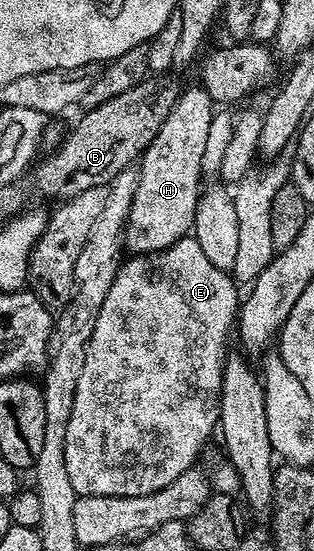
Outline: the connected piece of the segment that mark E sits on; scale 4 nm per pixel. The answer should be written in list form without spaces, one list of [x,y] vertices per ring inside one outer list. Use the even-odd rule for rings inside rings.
[[[186,237],[186,238],[183,238],[183,239],[180,239],[180,240],[179,240],[179,241],[175,241],[175,245],[171,245],[171,246],[170,246],[170,247],[168,247],[168,248],[167,248],[167,249],[163,249],[163,250],[162,250],[162,251],[156,251],[156,252],[155,252],[155,253],[147,253],[147,254],[146,254],[146,255],[133,255],[133,256],[132,256],[132,257],[129,257],[129,258],[126,258],[126,259],[125,259],[125,260],[124,260],[124,262],[122,262],[122,263],[121,263],[121,265],[120,265],[120,271],[119,271],[119,272],[118,272],[118,274],[117,274],[117,276],[116,276],[116,277],[115,277],[115,279],[114,279],[114,284],[113,284],[113,285],[111,285],[111,289],[109,289],[109,290],[108,290],[108,292],[107,292],[107,297],[105,297],[105,298],[104,298],[104,302],[103,302],[103,307],[102,307],[102,309],[101,309],[101,310],[100,310],[100,312],[99,312],[99,319],[98,319],[98,321],[97,321],[97,322],[96,322],[96,324],[95,324],[95,331],[94,331],[94,332],[93,332],[93,333],[92,333],[92,335],[91,335],[91,339],[90,339],[90,341],[89,341],[89,344],[88,344],[88,345],[87,345],[87,347],[86,347],[86,357],[85,357],[85,358],[84,358],[84,360],[83,360],[83,369],[81,369],[81,370],[80,370],[80,376],[79,376],[79,383],[78,383],[78,385],[77,385],[77,386],[76,386],[76,388],[75,388],[75,401],[74,401],[74,404],[73,404],[73,406],[72,406],[72,412],[71,412],[71,419],[70,419],[70,421],[68,421],[68,422],[67,422],[67,439],[66,439],[66,465],[67,465],[67,472],[68,472],[68,476],[69,476],[69,477],[71,477],[71,485],[73,485],[73,486],[74,486],[74,489],[75,489],[75,491],[76,491],[76,492],[78,492],[78,493],[88,493],[88,494],[91,494],[91,495],[126,495],[126,496],[127,496],[127,497],[139,497],[139,496],[140,496],[140,495],[146,495],[146,494],[147,494],[147,493],[155,493],[155,492],[156,492],[156,491],[158,491],[158,490],[159,490],[159,489],[163,489],[163,488],[164,488],[164,487],[166,487],[166,486],[167,486],[167,485],[171,485],[171,481],[175,481],[175,480],[176,480],[176,479],[177,479],[177,478],[179,478],[179,477],[180,477],[180,475],[182,475],[182,474],[183,474],[183,473],[187,473],[187,469],[188,469],[188,468],[189,468],[189,467],[192,467],[192,466],[194,466],[194,464],[196,464],[196,463],[197,463],[197,462],[198,462],[198,460],[197,460],[197,454],[199,454],[199,453],[200,453],[200,451],[201,451],[201,445],[202,445],[202,444],[203,444],[203,443],[204,443],[204,442],[205,442],[205,441],[206,441],[206,440],[207,440],[207,439],[208,439],[208,437],[209,437],[209,434],[211,434],[211,433],[212,433],[212,431],[213,431],[213,434],[214,434],[214,431],[215,431],[215,428],[216,428],[216,427],[217,427],[217,426],[218,426],[218,423],[219,423],[219,405],[220,405],[220,404],[221,404],[221,386],[222,386],[222,385],[223,385],[223,369],[224,369],[224,368],[225,368],[225,361],[226,361],[226,358],[227,358],[227,350],[226,350],[226,351],[225,351],[225,342],[227,342],[227,341],[228,341],[228,339],[229,339],[229,335],[230,335],[230,339],[231,339],[231,332],[232,332],[232,331],[233,331],[233,330],[234,330],[234,327],[235,327],[235,320],[236,320],[236,317],[237,317],[237,313],[238,313],[238,310],[239,310],[239,294],[238,294],[238,295],[237,295],[237,290],[239,290],[239,287],[238,287],[238,284],[237,284],[237,283],[236,283],[236,282],[235,282],[235,280],[234,280],[234,278],[233,278],[233,276],[232,276],[232,274],[230,274],[230,272],[227,272],[227,271],[220,271],[220,270],[219,270],[219,269],[215,269],[215,265],[211,265],[211,261],[207,261],[207,256],[206,256],[206,254],[204,254],[204,253],[203,253],[203,249],[199,249],[199,241],[198,241],[198,240],[197,240],[197,239],[195,239],[195,238],[192,238],[192,237]]]

